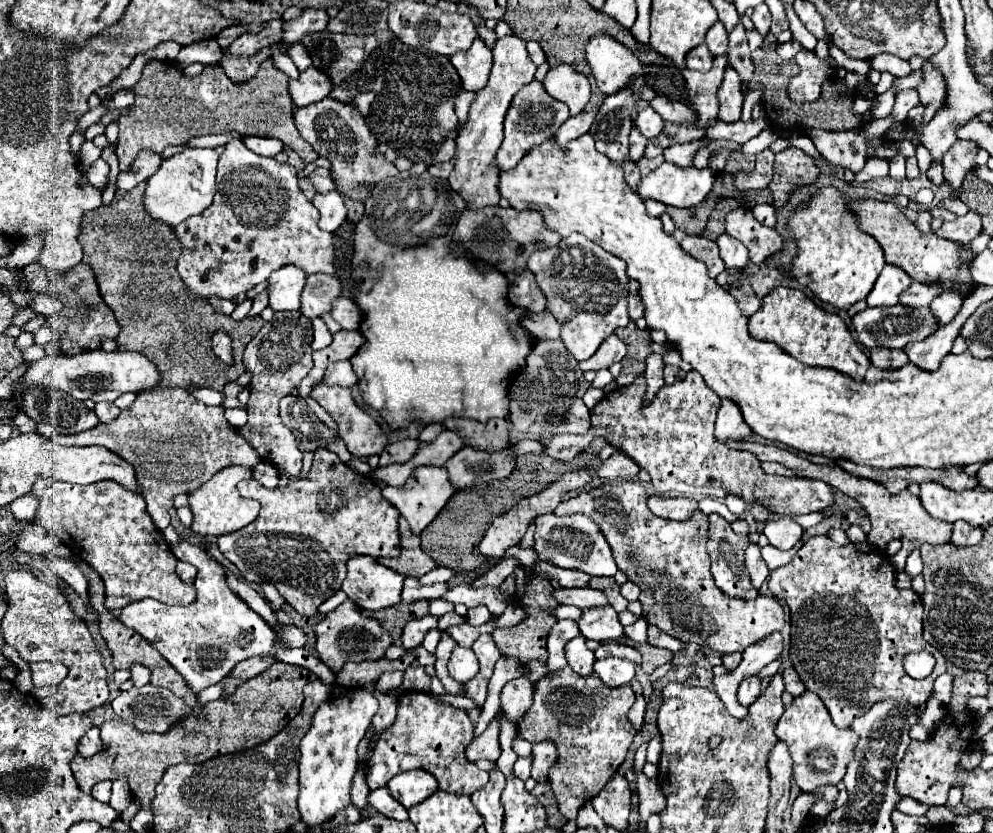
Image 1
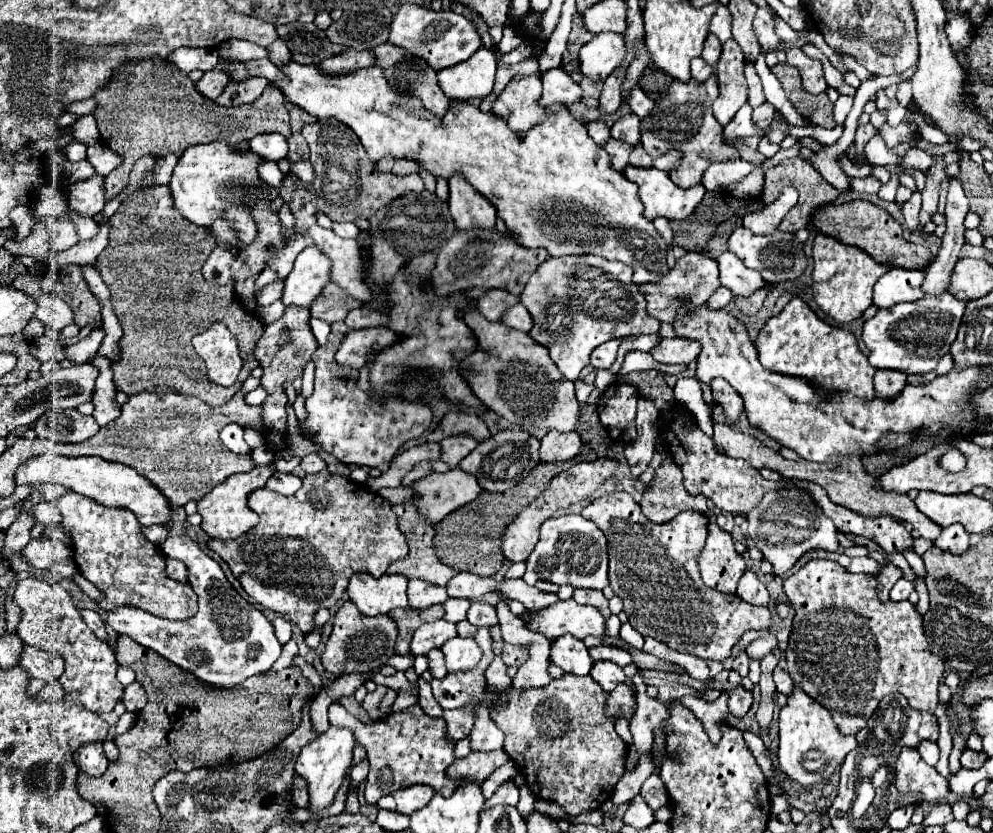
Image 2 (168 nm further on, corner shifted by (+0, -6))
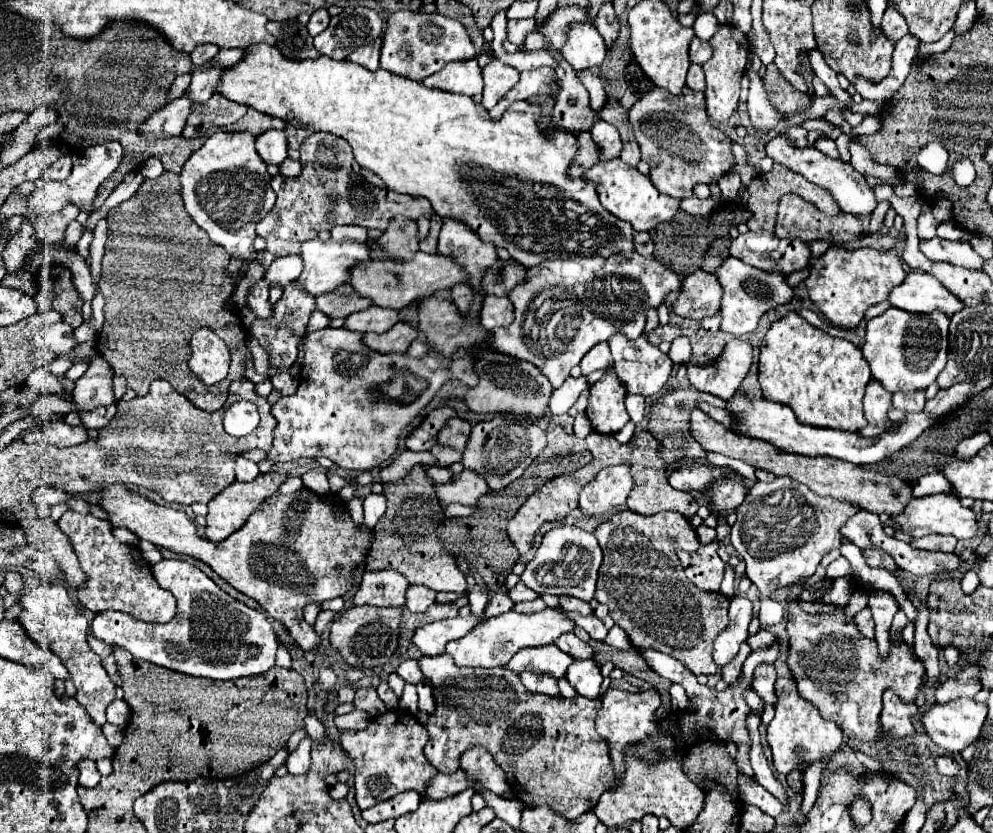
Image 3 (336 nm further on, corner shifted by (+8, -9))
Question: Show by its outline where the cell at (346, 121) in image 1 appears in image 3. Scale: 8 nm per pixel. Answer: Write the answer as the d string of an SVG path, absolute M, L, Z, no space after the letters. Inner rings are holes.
M312 133L300 147L300 163L302 173L298 177L272 177L276 203L256 227L258 235L266 239L266 251L276 257L298 255L304 241L314 239L320 231L330 231L336 225L360 225L384 231L392 217L404 215L418 219L424 213L432 213L432 205L424 197L370 187L368 183L362 183L362 187L352 187L358 181L358 177L352 173L352 149L338 135Z

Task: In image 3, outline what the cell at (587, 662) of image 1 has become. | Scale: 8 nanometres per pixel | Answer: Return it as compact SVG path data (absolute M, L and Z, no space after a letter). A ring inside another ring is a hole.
M542 645L542 647L530 647L530 649L518 651L506 667L516 673L526 669L526 671L544 673L544 675L552 675L560 679L566 675L572 663L574 663L574 657L564 653L556 645Z

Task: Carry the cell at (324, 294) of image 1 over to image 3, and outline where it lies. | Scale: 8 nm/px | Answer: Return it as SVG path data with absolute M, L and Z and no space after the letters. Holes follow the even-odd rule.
M348 283L340 285L338 289L334 289L330 293L316 297L316 309L326 313L328 317L346 319L350 313L364 311L368 307L370 307L370 299L358 297L358 293L354 293L354 289L350 289Z

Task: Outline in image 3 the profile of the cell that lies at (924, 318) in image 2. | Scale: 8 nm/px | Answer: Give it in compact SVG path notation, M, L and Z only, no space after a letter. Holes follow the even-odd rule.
M890 307L880 317L870 319L866 325L862 353L872 367L872 375L878 377L890 393L926 389L932 381L936 381L938 373L946 365L948 325L950 317L938 309L932 313L906 313Z

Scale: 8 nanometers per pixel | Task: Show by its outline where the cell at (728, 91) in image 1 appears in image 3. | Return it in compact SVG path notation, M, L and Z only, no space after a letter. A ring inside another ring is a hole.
M720 25L720 29L710 39L710 45L714 49L714 55L712 55L710 61L706 61L702 65L702 69L706 73L706 91L704 91L706 109L708 109L708 115L710 115L712 121L726 123L738 107L740 79L742 79L744 69L746 69L746 59L748 59L748 53L750 53L750 45L748 45L746 35L742 31L738 31L734 25Z

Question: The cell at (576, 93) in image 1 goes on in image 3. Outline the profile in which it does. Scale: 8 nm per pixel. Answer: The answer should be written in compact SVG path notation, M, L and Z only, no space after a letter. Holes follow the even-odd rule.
M542 67L536 71L522 71L518 85L490 111L492 117L502 117L502 113L516 101L532 97L554 97L560 89L560 81L552 67Z

